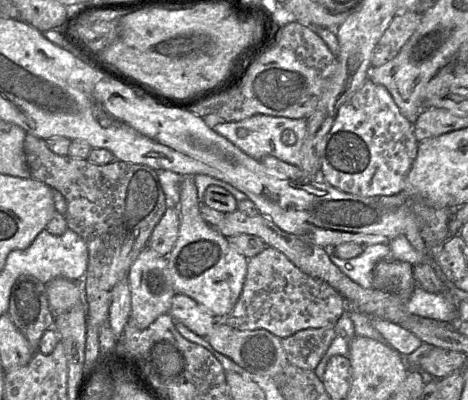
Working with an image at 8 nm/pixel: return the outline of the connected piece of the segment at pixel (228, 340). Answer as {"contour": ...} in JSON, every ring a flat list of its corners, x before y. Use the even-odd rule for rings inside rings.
{"contour":[[227,315,214,316,214,325,205,339,216,351,253,374,275,378,289,364,281,338,265,329,237,330,227,324]]}

